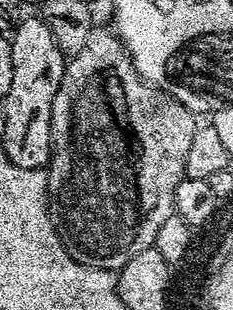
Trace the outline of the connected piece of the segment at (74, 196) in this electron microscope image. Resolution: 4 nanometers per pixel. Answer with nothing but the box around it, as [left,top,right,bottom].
[47,27,198,272]

